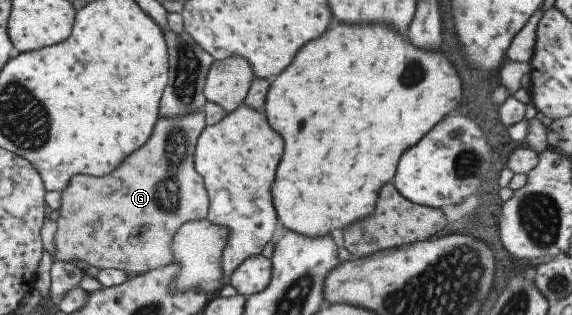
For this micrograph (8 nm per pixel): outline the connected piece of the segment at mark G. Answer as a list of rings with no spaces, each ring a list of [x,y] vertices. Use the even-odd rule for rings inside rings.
[[[203,110],[184,115],[184,117],[174,117],[174,119],[157,119],[146,143],[110,175],[72,177],[72,181],[60,195],[58,218],[54,221],[56,223],[56,229],[54,229],[56,251],[51,256],[52,262],[83,261],[98,270],[114,268],[130,275],[143,274],[148,270],[170,264],[172,262],[170,241],[180,225],[207,217],[208,196],[202,177],[196,173],[193,164],[194,147],[204,126],[206,121],[204,121]]]

